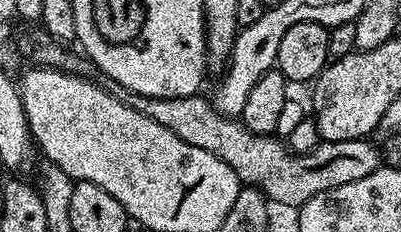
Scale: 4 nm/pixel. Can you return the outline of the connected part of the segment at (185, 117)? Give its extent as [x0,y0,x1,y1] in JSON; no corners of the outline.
[126,94,382,210]

